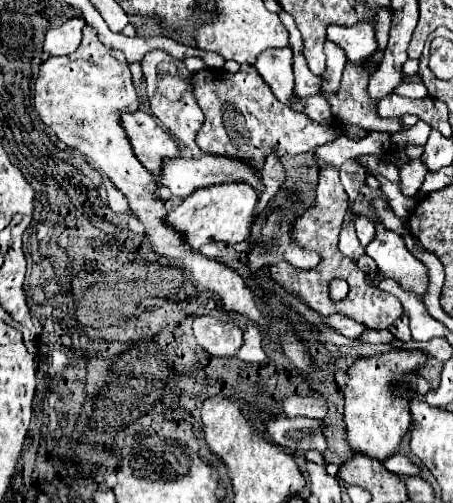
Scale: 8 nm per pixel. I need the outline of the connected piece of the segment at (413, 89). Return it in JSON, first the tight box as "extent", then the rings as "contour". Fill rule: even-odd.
{"extent":[394,81,428,99],"contour":[[[403,81],[395,88],[394,93],[409,99],[421,99],[428,95],[428,91],[422,82]]]}

